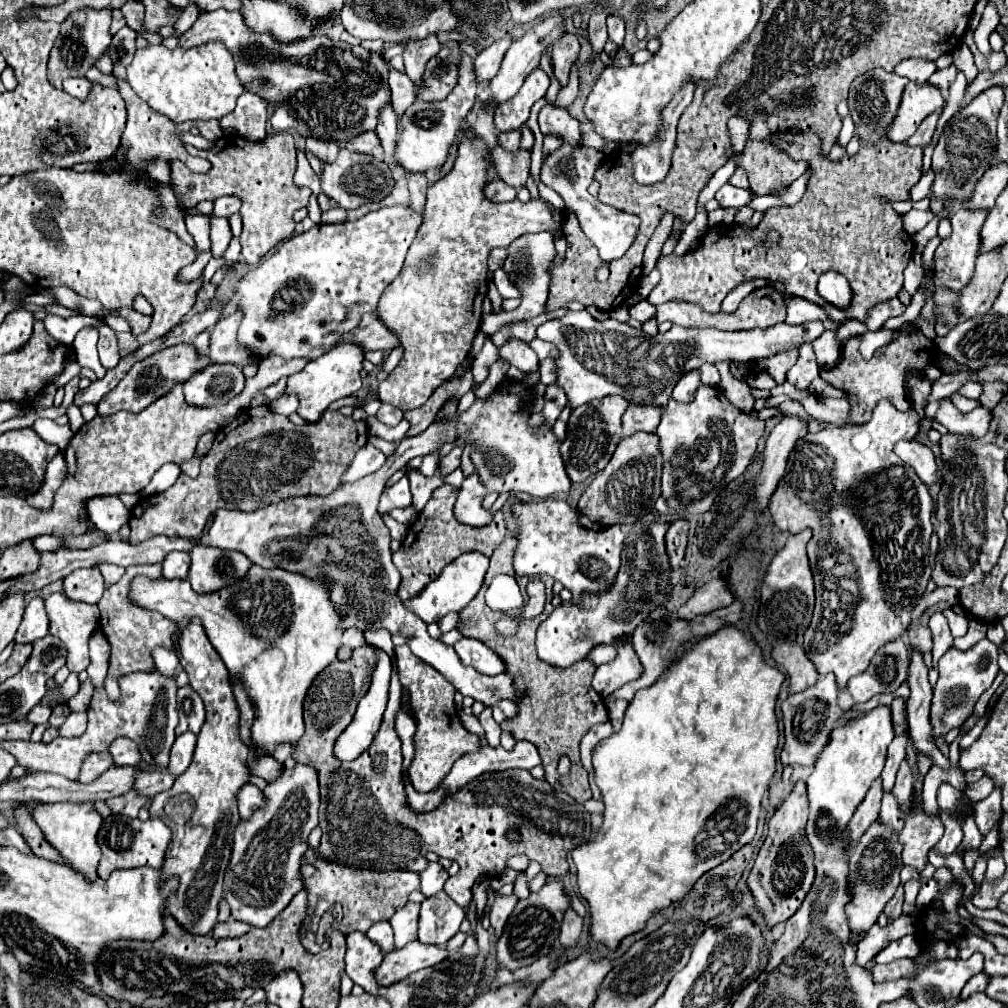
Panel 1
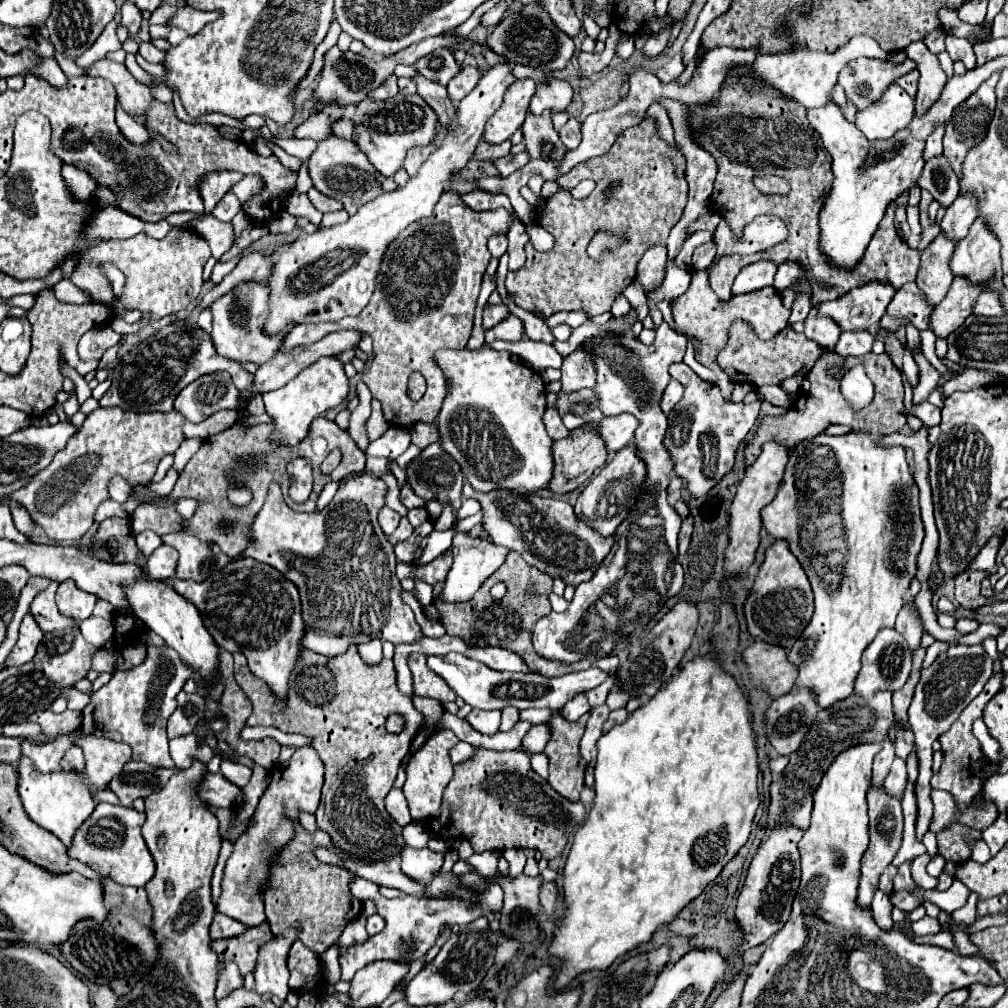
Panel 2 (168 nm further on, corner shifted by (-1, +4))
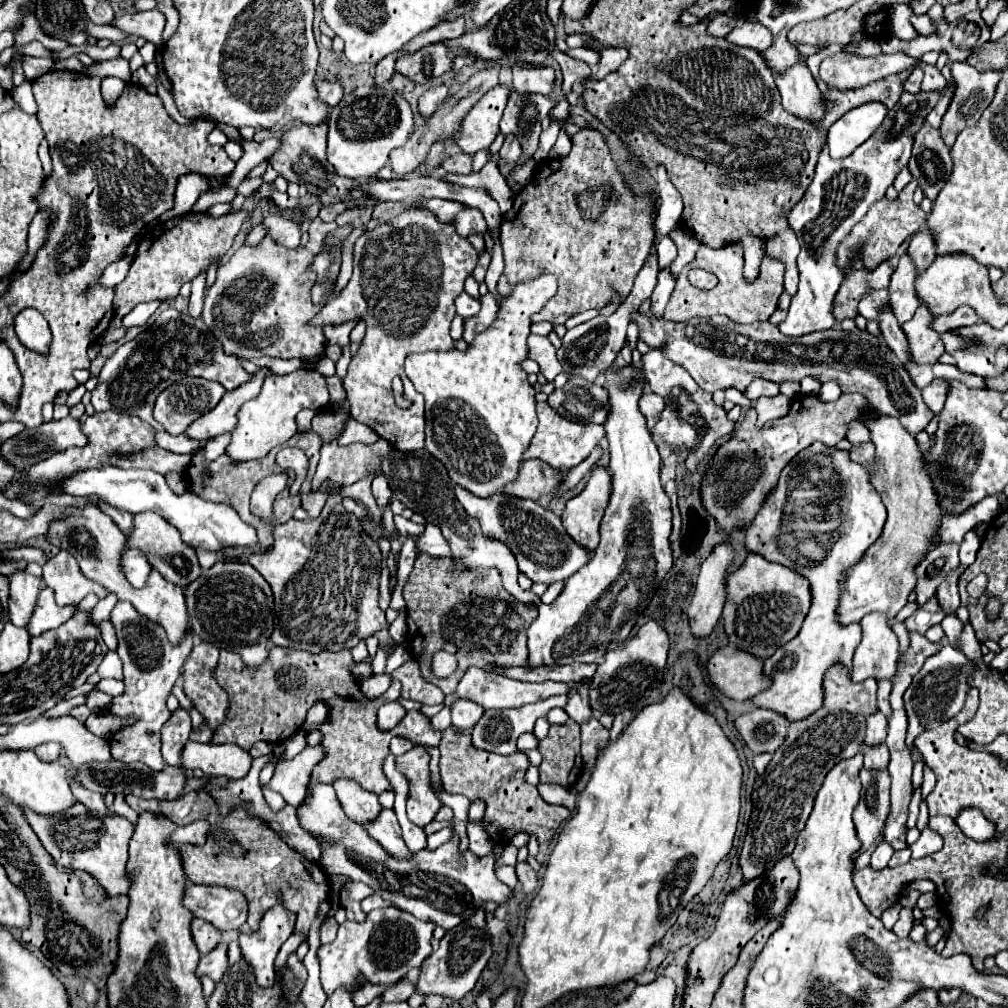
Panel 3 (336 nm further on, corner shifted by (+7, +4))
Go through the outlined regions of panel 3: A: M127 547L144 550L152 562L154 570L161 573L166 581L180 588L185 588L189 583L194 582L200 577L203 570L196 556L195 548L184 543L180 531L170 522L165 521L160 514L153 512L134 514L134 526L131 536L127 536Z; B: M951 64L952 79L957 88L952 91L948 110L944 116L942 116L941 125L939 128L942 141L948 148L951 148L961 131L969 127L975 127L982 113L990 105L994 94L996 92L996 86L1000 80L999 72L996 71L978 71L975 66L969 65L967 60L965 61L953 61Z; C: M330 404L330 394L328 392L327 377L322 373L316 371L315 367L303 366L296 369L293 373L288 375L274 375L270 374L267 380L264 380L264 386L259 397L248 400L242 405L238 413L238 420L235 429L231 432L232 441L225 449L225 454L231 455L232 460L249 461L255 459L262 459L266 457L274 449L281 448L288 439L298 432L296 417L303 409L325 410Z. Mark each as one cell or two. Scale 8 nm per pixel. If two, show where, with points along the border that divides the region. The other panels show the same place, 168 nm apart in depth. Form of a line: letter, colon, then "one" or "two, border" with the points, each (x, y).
A: one
B: one
C: one

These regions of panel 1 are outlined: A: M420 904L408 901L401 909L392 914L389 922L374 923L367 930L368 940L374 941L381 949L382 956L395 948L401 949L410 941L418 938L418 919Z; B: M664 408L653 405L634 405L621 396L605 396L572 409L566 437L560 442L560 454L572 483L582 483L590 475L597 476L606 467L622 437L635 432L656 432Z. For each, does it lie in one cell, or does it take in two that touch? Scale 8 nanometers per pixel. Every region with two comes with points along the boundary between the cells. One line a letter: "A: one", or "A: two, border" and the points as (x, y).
A: two, border (388, 922), (393, 935), (396, 947)
B: two, border (630, 404), (621, 417), (622, 436)

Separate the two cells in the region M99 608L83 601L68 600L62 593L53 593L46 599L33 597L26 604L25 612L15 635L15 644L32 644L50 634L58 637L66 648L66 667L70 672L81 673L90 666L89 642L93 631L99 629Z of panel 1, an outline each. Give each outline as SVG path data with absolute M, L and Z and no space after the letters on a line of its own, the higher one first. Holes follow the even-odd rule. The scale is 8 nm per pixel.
M62 593L49 595L44 602L49 620L49 634L58 637L66 648L66 667L70 672L81 673L90 666L89 642L93 631L99 629L99 608L83 601L68 600Z
M33 597L26 604L22 621L15 635L15 644L32 644L49 634L49 620L44 602L43 597Z

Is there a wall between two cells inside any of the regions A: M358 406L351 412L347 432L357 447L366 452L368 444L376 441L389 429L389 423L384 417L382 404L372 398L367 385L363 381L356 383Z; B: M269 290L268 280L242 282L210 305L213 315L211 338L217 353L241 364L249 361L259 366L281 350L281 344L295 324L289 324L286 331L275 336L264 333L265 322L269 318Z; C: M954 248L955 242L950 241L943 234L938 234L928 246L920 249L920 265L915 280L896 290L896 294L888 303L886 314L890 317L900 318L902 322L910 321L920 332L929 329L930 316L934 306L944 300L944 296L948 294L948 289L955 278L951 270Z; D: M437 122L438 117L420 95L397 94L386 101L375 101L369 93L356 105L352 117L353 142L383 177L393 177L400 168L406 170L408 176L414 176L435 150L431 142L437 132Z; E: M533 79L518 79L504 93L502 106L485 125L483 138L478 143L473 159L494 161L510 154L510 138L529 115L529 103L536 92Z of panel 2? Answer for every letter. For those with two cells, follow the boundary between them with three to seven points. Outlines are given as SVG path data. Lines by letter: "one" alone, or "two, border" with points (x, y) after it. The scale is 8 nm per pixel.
A: two, border (373, 398), (370, 401), (370, 412), (364, 424), (369, 441)
B: one
C: two, border (912, 283), (923, 295), (933, 307)
D: two, border (430, 144), (412, 147), (404, 157), (400, 165), (401, 167)
E: two, border (483, 138), (493, 144), (508, 140)

